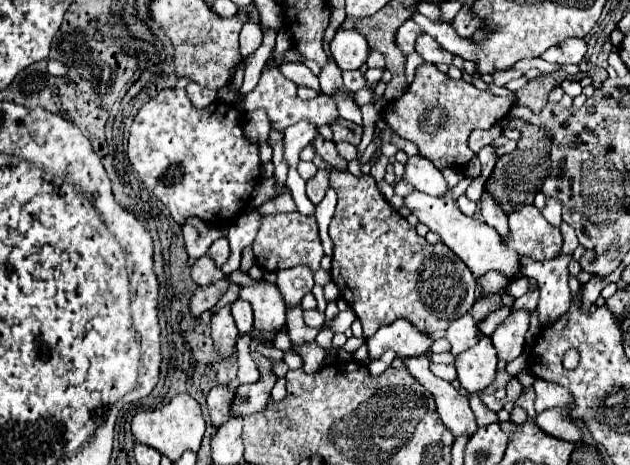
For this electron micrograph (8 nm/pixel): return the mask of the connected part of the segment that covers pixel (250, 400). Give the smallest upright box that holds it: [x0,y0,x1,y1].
[231,351,277,419]

